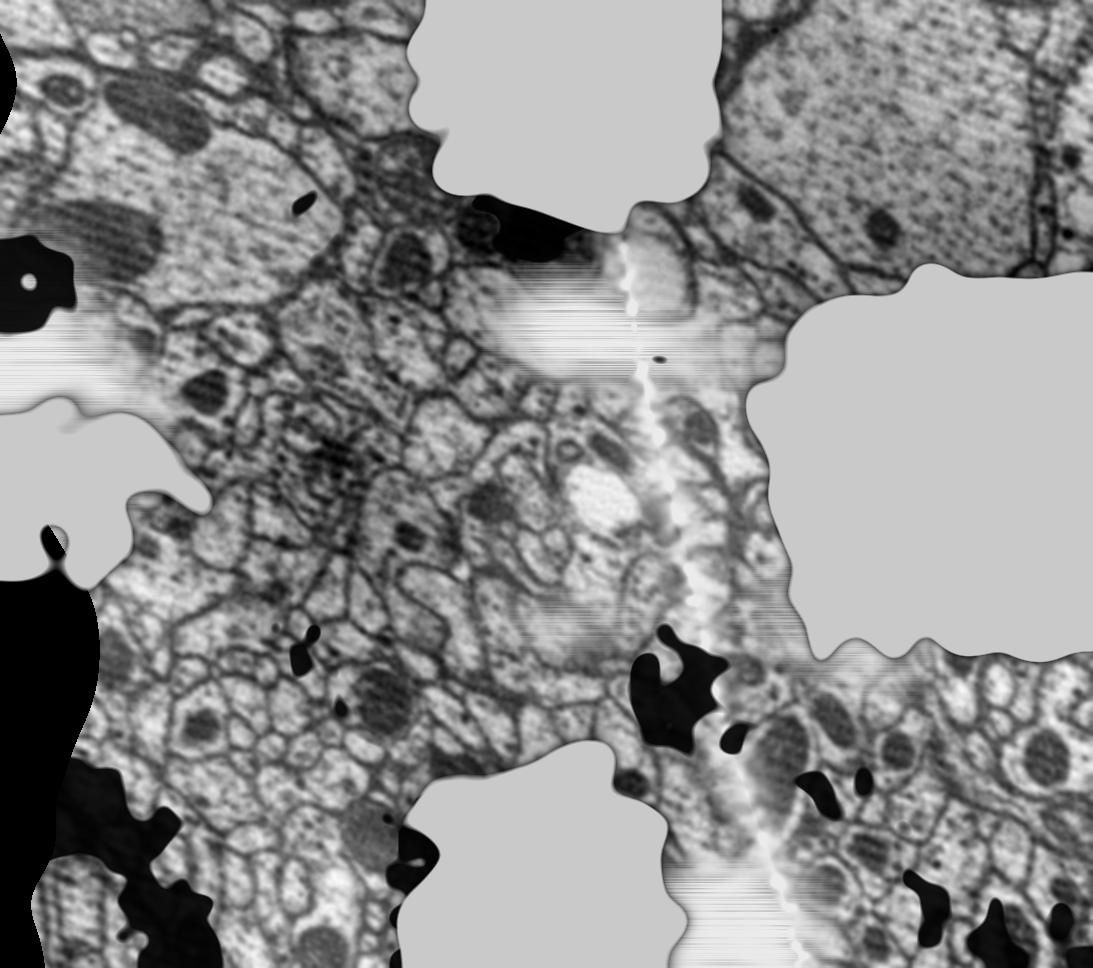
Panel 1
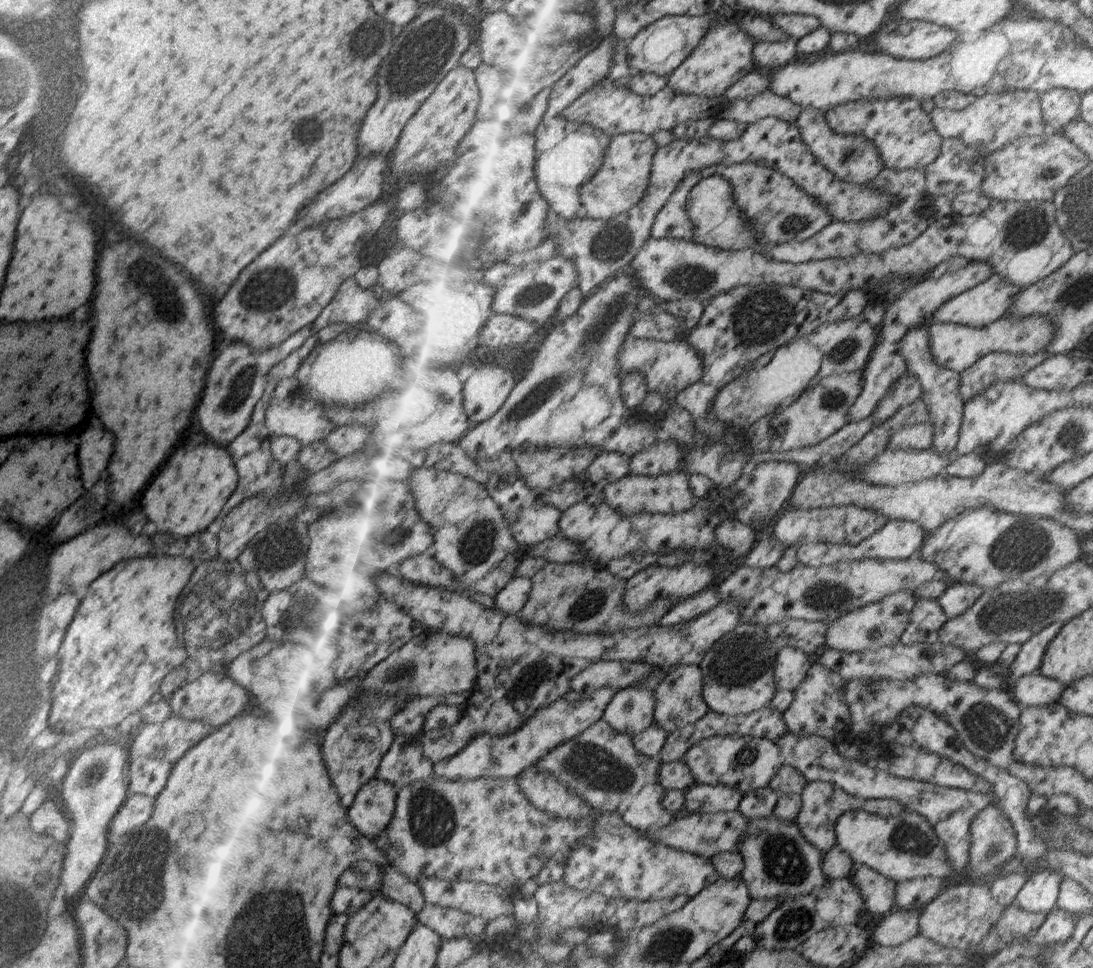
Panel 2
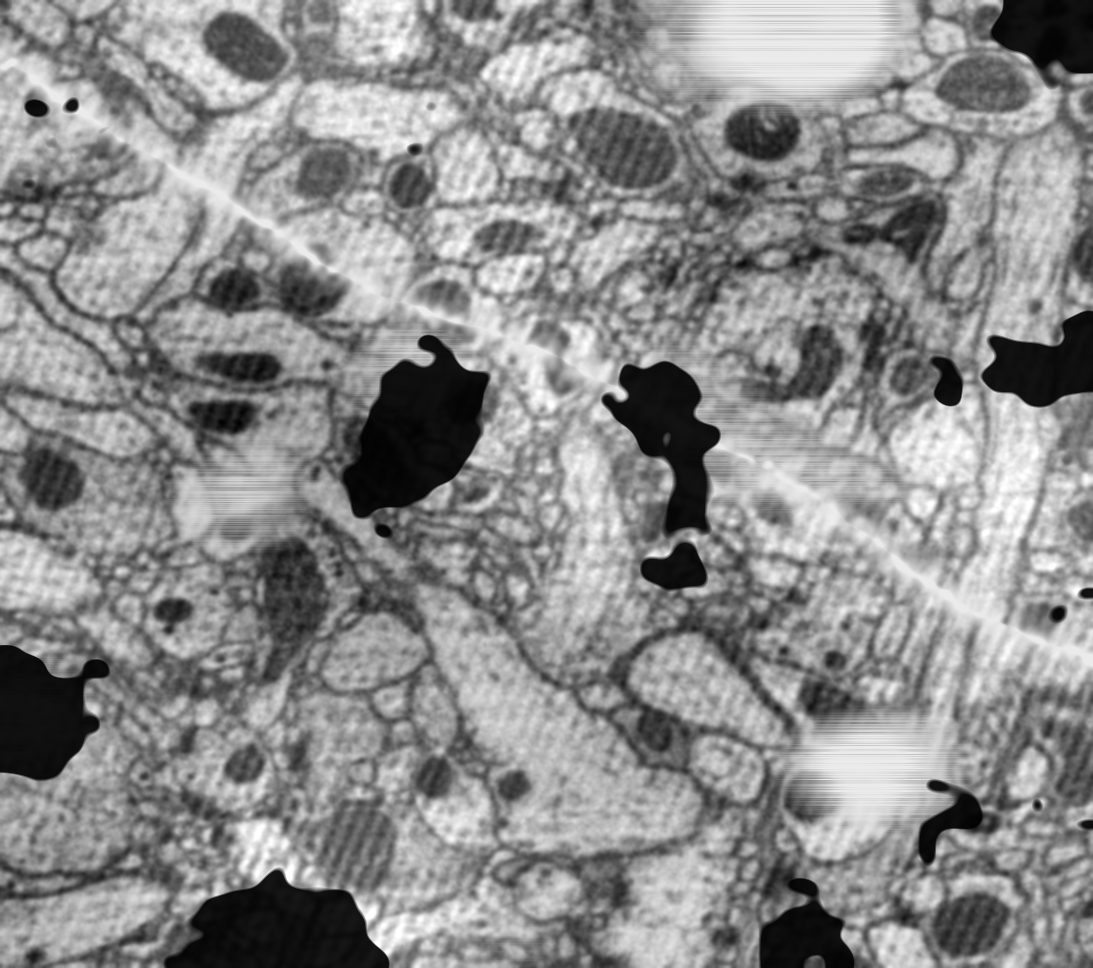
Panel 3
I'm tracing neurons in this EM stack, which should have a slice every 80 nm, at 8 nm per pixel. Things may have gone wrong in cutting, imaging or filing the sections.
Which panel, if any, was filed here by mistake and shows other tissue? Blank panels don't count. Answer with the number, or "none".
3

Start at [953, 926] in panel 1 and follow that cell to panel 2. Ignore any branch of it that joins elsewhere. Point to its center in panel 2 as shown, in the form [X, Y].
[1060, 108]

